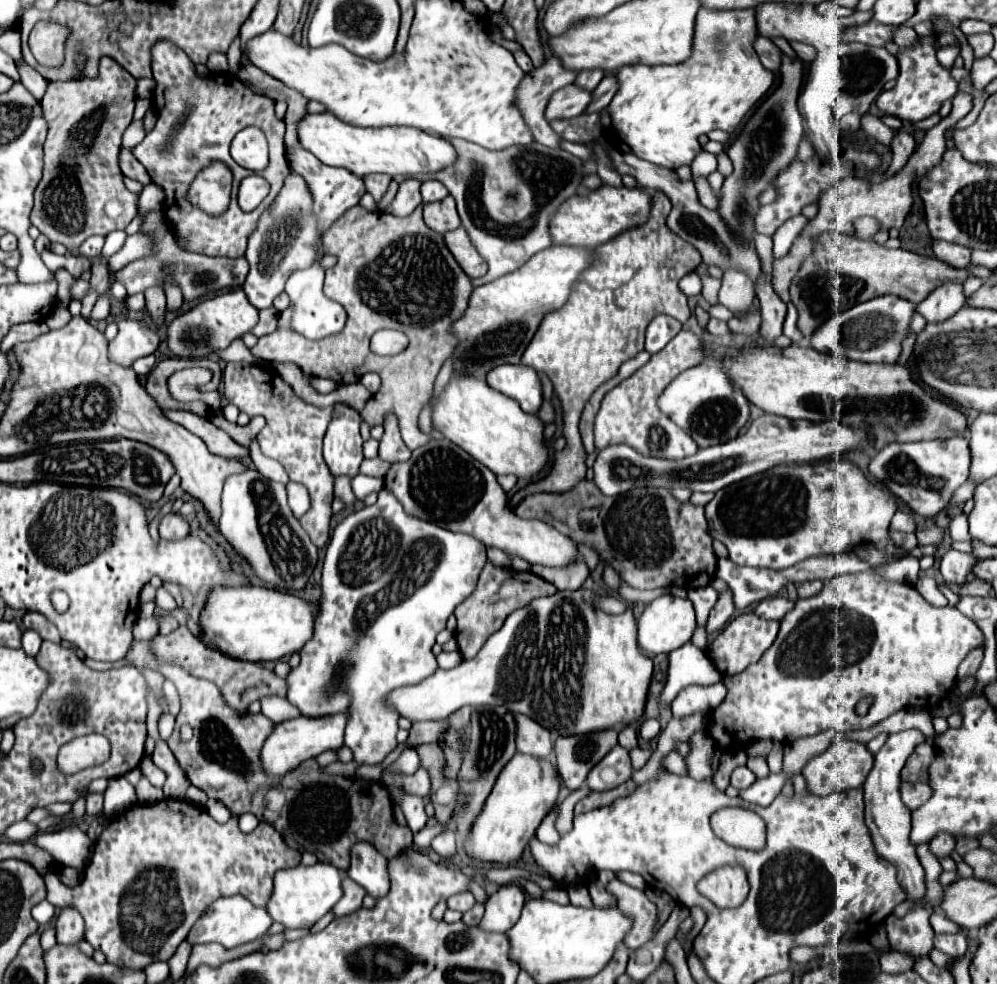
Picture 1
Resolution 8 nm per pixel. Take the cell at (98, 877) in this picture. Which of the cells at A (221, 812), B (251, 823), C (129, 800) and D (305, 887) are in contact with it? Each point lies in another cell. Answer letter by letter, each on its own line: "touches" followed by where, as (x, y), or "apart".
A: touches (215, 819)
B: touches (243, 831)
C: touches (123, 812)
D: touches (273, 880)

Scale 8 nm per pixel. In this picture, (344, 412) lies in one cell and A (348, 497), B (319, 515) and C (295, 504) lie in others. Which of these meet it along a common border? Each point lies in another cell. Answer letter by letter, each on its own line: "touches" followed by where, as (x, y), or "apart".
A: touches (342, 476)
B: touches (322, 444)
C: apart

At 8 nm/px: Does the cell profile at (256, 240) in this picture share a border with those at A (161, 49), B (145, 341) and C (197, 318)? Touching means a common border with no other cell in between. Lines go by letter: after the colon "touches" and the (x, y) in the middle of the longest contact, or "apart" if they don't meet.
A: touches (263, 213)
B: apart
C: touches (248, 299)

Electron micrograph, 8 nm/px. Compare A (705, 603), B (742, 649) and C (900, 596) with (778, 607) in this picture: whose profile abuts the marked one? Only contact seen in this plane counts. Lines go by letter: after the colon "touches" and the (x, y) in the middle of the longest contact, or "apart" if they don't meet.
A: apart
B: touches (765, 618)
C: touches (788, 612)

